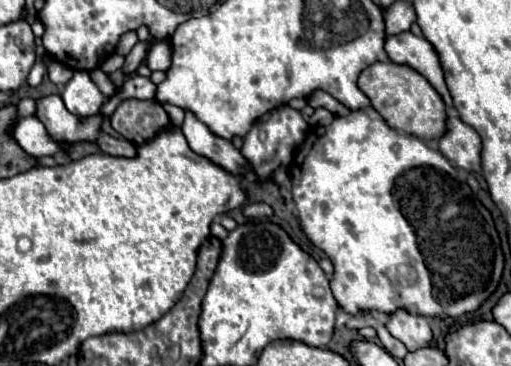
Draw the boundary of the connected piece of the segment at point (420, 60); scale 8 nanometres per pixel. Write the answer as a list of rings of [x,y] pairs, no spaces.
[[[401,32],[397,36],[387,36],[385,50],[395,64],[407,64],[409,68],[423,74],[431,82],[431,86],[441,94],[443,102],[451,106],[451,94],[445,84],[441,60],[429,40],[425,40],[423,36],[419,38],[411,32]]]

